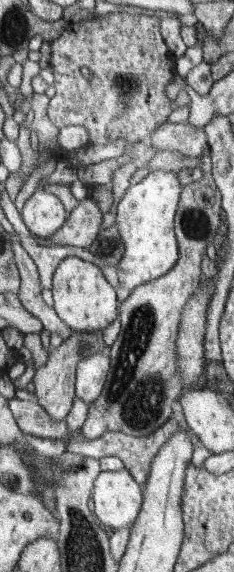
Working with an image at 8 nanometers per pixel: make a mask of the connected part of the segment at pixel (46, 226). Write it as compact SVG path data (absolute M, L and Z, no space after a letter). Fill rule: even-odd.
M39 188L25 202L20 216L31 234L47 238L59 232L65 224L67 212L57 196Z

